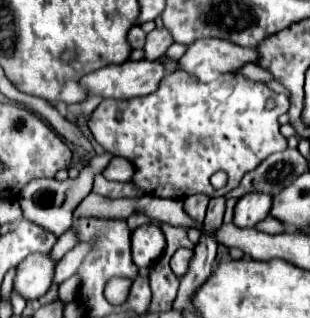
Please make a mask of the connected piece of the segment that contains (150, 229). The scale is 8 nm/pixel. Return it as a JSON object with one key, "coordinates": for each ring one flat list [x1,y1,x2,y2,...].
{"coordinates":[[144,224,132,232,132,260,138,268,152,268,164,252,164,236,156,224]]}

